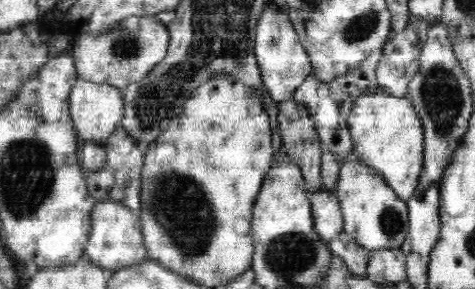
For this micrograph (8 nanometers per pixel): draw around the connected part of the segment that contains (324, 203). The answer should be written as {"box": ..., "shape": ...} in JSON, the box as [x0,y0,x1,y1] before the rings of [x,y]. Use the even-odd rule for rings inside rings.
{"box":[310,190,343,242],"shape":[[[322,190],[310,194],[314,230],[328,242],[343,231],[343,215],[334,190]]]}

